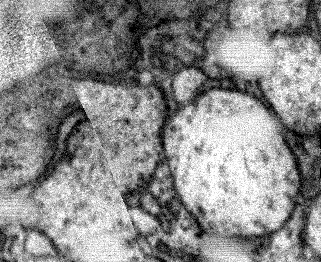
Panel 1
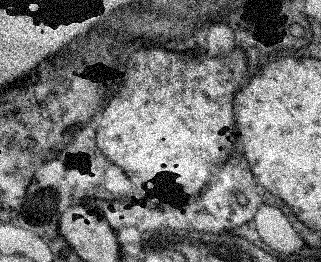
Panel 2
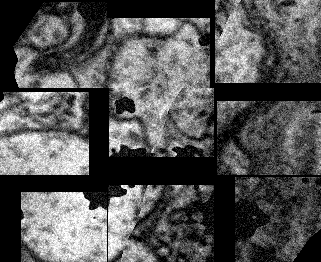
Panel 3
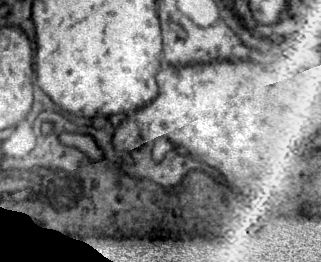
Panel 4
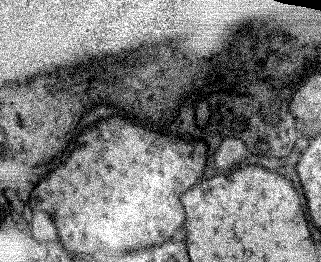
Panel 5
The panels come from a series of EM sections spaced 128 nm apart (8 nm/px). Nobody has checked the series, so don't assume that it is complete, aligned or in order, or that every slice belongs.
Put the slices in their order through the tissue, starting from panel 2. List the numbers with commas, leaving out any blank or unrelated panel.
2, 4, 3, 5, 1

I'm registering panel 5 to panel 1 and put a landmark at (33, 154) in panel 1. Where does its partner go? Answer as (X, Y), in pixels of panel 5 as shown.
(57, 144)

